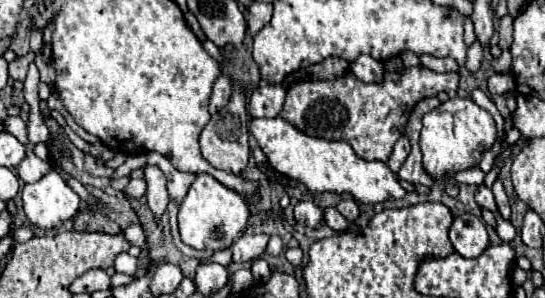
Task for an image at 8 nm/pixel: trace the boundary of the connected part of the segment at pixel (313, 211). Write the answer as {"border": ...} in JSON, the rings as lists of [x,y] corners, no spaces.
{"border":[[[298,202],[294,208],[294,218],[300,226],[318,228],[324,224],[324,210],[314,202]]]}

